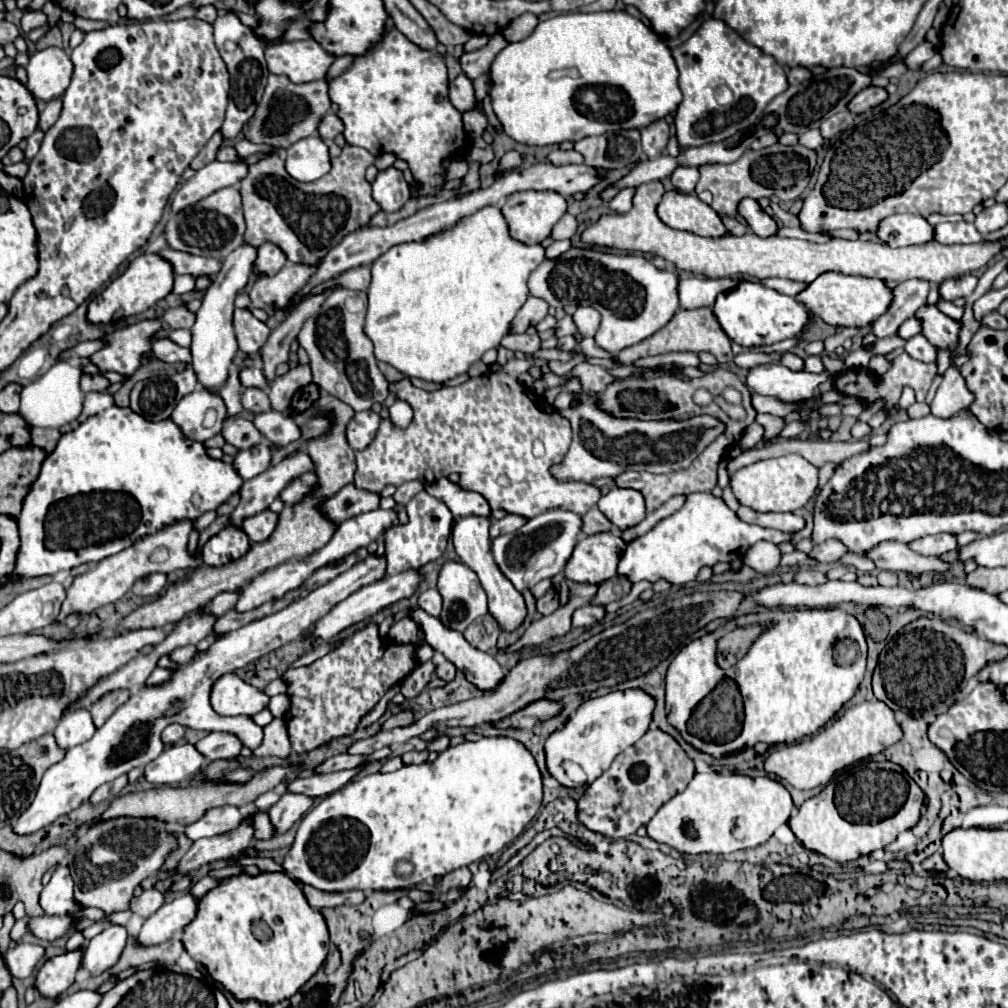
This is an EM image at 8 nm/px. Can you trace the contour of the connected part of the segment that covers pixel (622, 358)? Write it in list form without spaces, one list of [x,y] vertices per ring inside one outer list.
[[[702,307],[702,309],[694,309],[694,311],[686,311],[686,309],[680,309],[672,321],[662,327],[656,335],[644,339],[642,343],[636,343],[632,347],[628,347],[626,351],[622,349],[620,353],[614,355],[614,363],[620,363],[620,365],[630,365],[634,361],[638,361],[640,357],[654,357],[654,355],[662,355],[662,353],[682,353],[682,351],[692,351],[692,353],[700,353],[700,351],[708,351],[712,353],[718,363],[730,363],[734,359],[734,353],[730,349],[730,339],[728,335],[724,335],[722,327],[716,323],[716,317],[712,315],[712,309],[710,307]]]

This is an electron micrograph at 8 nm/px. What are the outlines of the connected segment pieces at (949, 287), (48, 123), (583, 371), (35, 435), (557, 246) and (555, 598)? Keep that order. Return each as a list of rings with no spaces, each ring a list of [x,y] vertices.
[[[972,273],[954,277],[954,279],[946,279],[944,283],[940,283],[940,297],[946,301],[954,301],[958,297],[966,299],[976,289],[976,283],[978,283],[978,277],[974,277]]]
[[[52,99],[46,109],[40,113],[40,121],[38,121],[38,127],[46,133],[54,123],[56,119],[60,117],[60,109],[62,109],[62,101],[60,99]]]
[[[580,363],[580,365],[576,365],[570,371],[570,375],[578,375],[582,379],[582,387],[584,387],[586,393],[590,393],[590,391],[592,393],[600,393],[600,391],[604,391],[604,387],[608,383],[614,381],[614,377],[610,377],[602,367],[592,365],[592,363]]]
[[[32,427],[30,429],[32,435],[32,445],[44,449],[48,455],[54,451],[58,439],[60,439],[60,431],[58,429],[42,429],[42,427]]]
[[[566,239],[566,241],[554,241],[550,247],[546,247],[546,257],[548,259],[556,259],[556,257],[560,257],[564,251],[568,251],[570,249],[570,241]]]
[[[552,587],[546,595],[542,595],[542,597],[536,601],[536,607],[538,607],[538,611],[540,611],[542,615],[554,613],[554,611],[558,609],[558,605],[560,605],[560,595],[558,595],[558,589],[556,589],[556,587]]]

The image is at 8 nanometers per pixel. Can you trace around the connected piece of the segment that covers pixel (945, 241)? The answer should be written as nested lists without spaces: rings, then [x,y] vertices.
[[[966,221],[940,223],[934,227],[934,231],[936,231],[936,241],[942,245],[968,245],[982,241],[982,235],[976,231],[976,227]]]

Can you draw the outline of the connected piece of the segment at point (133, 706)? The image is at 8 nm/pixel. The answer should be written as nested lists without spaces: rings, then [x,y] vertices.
[[[368,555],[366,559],[358,561],[348,571],[340,573],[336,579],[328,581],[326,585],[314,589],[306,597],[294,601],[286,609],[264,617],[260,621],[252,621],[244,625],[238,631],[230,631],[222,635],[214,645],[208,647],[206,653],[198,655],[198,659],[190,661],[188,665],[180,667],[176,675],[172,677],[172,683],[168,687],[142,687],[138,693],[134,693],[124,705],[116,709],[116,713],[100,727],[96,729],[94,737],[82,745],[76,745],[66,751],[64,759],[56,765],[52,765],[38,787],[36,799],[32,805],[20,815],[20,819],[12,825],[12,831],[16,835],[30,835],[46,825],[54,823],[58,817],[68,815],[70,811],[78,809],[84,801],[90,799],[90,795],[104,783],[114,781],[120,775],[130,773],[134,767],[146,767],[152,759],[156,759],[162,753],[162,741],[160,733],[172,725],[178,723],[182,727],[190,729],[202,729],[202,731],[224,731],[230,735],[236,735],[244,747],[254,751],[260,747],[264,731],[260,725],[254,723],[252,717],[220,717],[210,707],[210,691],[212,685],[226,673],[234,673],[240,667],[246,667],[248,663],[256,661],[258,657],[298,639],[302,633],[316,623],[316,619],[322,619],[336,603],[344,601],[348,595],[358,591],[364,585],[370,585],[374,581],[380,581],[386,575],[386,555]]]

